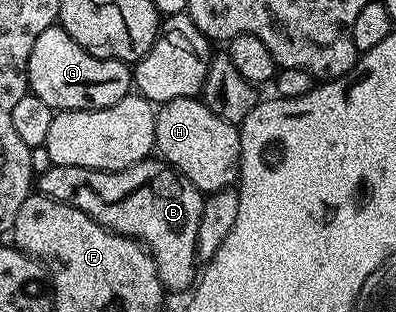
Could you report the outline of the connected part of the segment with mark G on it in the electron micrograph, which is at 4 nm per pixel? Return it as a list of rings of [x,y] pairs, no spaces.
[[[55,23],[40,34],[40,39],[36,39],[36,43],[32,43],[32,55],[28,55],[28,67],[26,68],[26,84],[29,92],[44,99],[44,103],[48,103],[48,107],[55,111],[103,109],[112,107],[120,103],[120,99],[131,96],[132,69],[127,62],[117,61],[111,57],[97,57],[84,51],[84,47],[80,47],[80,43],[76,43],[76,39],[68,35],[68,31],[64,31],[61,25]]]

